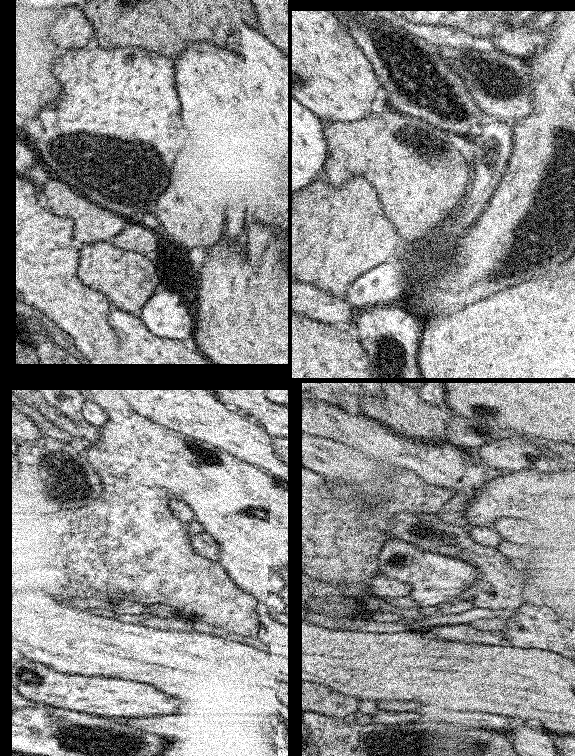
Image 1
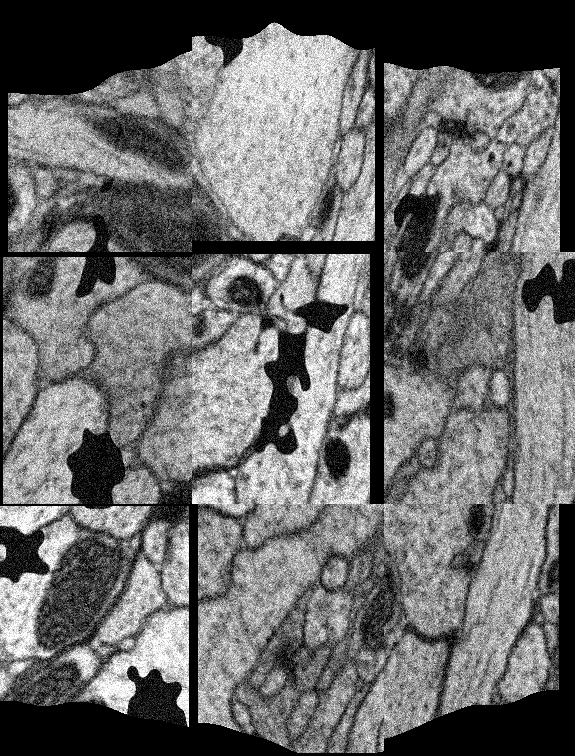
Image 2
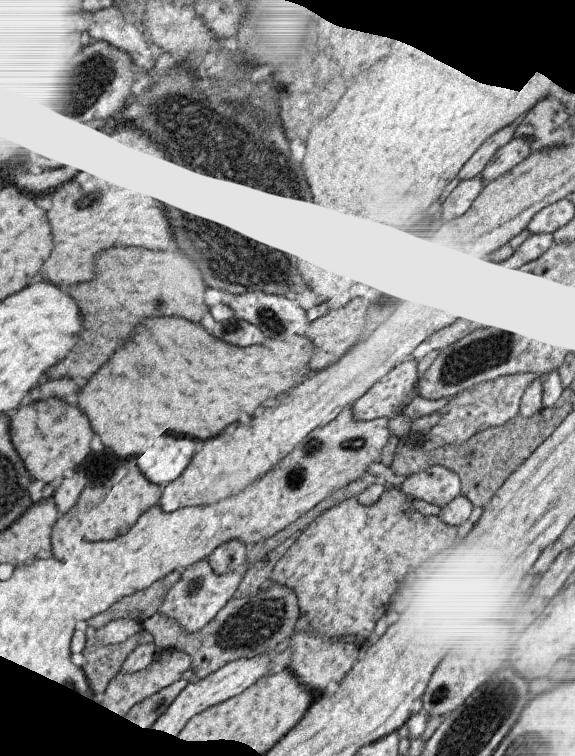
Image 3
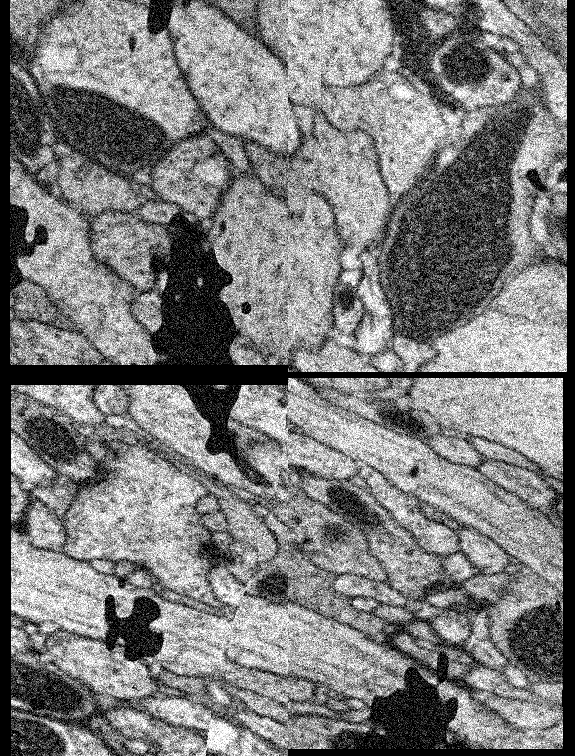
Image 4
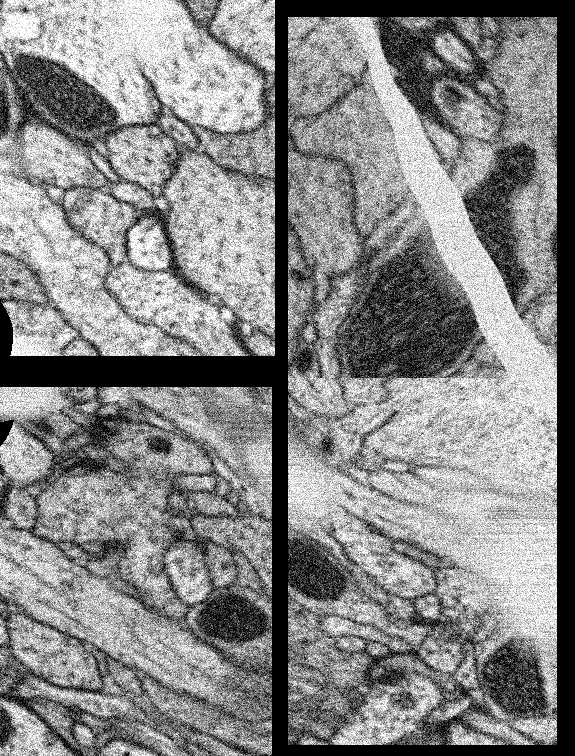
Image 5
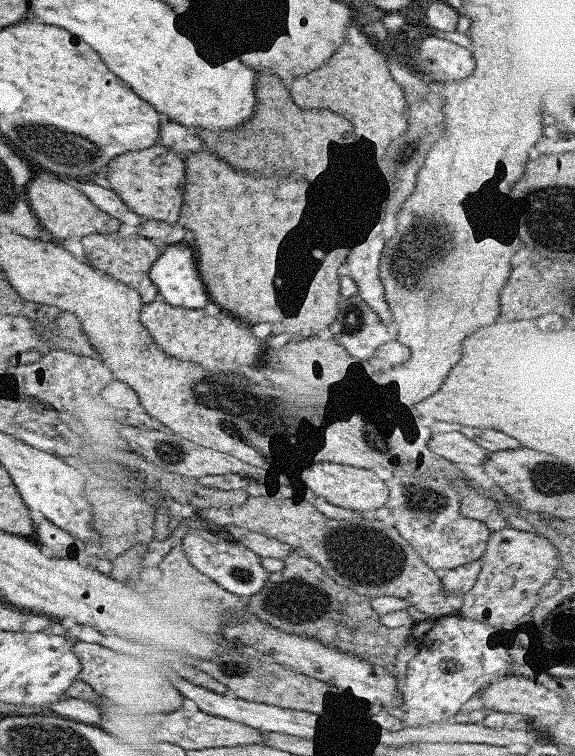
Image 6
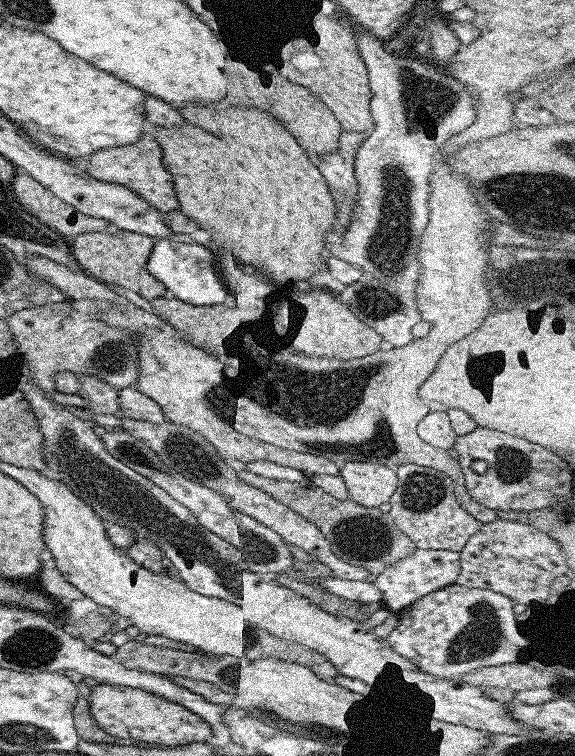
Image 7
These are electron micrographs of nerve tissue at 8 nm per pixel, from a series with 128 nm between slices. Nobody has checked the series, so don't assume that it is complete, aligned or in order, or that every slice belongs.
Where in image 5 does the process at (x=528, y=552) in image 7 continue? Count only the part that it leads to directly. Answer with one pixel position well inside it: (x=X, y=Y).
(x=463, y=598)

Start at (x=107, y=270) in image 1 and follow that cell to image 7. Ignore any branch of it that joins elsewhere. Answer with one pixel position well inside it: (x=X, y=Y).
(x=119, y=258)

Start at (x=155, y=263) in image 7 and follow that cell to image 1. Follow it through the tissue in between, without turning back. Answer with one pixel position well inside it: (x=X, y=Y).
(x=166, y=315)

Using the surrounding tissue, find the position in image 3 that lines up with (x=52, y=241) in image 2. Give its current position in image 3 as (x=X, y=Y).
(x=134, y=133)

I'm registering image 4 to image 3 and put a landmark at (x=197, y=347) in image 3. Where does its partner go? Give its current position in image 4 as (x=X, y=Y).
(x=310, y=269)

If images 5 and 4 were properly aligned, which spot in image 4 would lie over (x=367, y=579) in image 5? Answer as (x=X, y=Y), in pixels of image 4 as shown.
(x=392, y=537)

